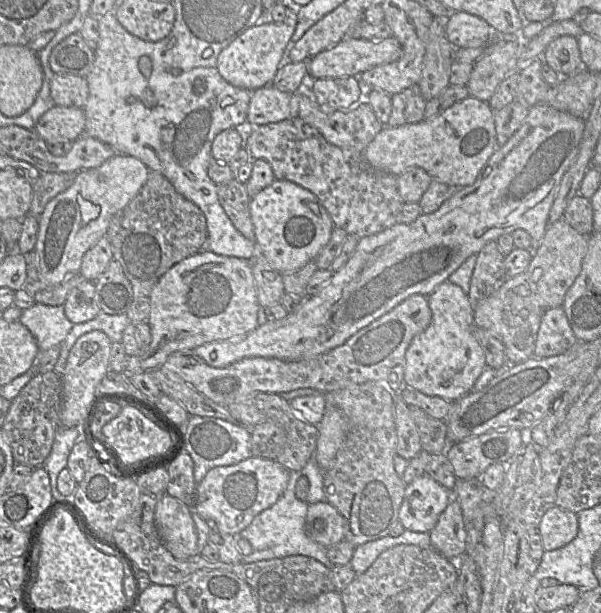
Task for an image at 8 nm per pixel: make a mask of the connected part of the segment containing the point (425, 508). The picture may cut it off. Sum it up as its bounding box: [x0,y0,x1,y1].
[399,476,451,533]

